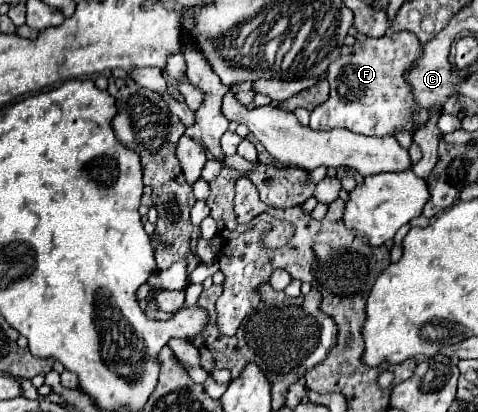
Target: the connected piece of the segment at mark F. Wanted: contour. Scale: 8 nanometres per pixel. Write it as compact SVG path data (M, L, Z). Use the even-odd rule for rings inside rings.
M410 32L382 38L356 38L352 46L342 46L340 56L328 68L330 98L312 110L310 128L325 131L346 128L368 136L392 136L398 128L414 132L410 112L416 100L404 74L420 54L422 44Z

